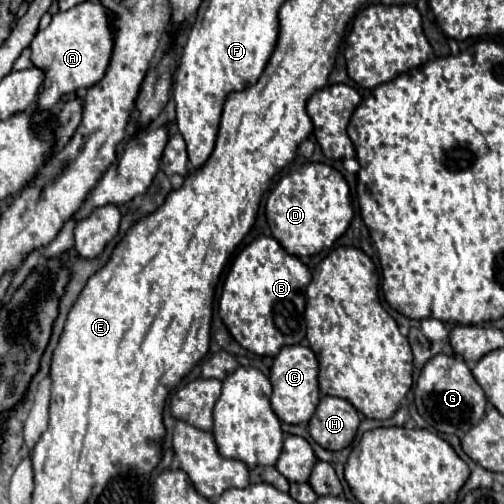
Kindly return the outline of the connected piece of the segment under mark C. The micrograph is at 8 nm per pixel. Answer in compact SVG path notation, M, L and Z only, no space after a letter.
M289 345L279 351L273 359L273 367L269 373L269 381L273 385L271 393L271 409L283 423L307 423L319 403L319 387L317 387L317 371L319 363L313 351L307 345Z

